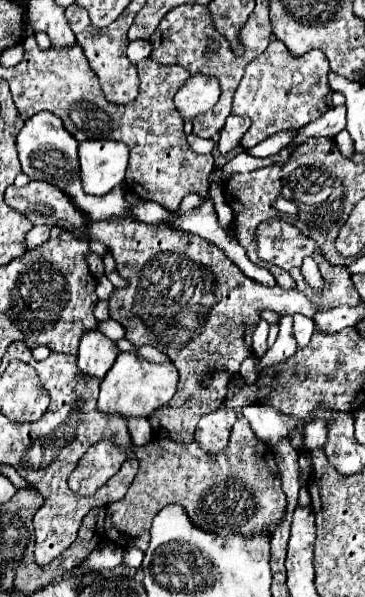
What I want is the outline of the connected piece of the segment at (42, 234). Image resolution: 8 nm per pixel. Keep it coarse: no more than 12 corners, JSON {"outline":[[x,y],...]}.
{"outline":[[35,226],[27,234],[27,248],[49,240],[51,226]]}

